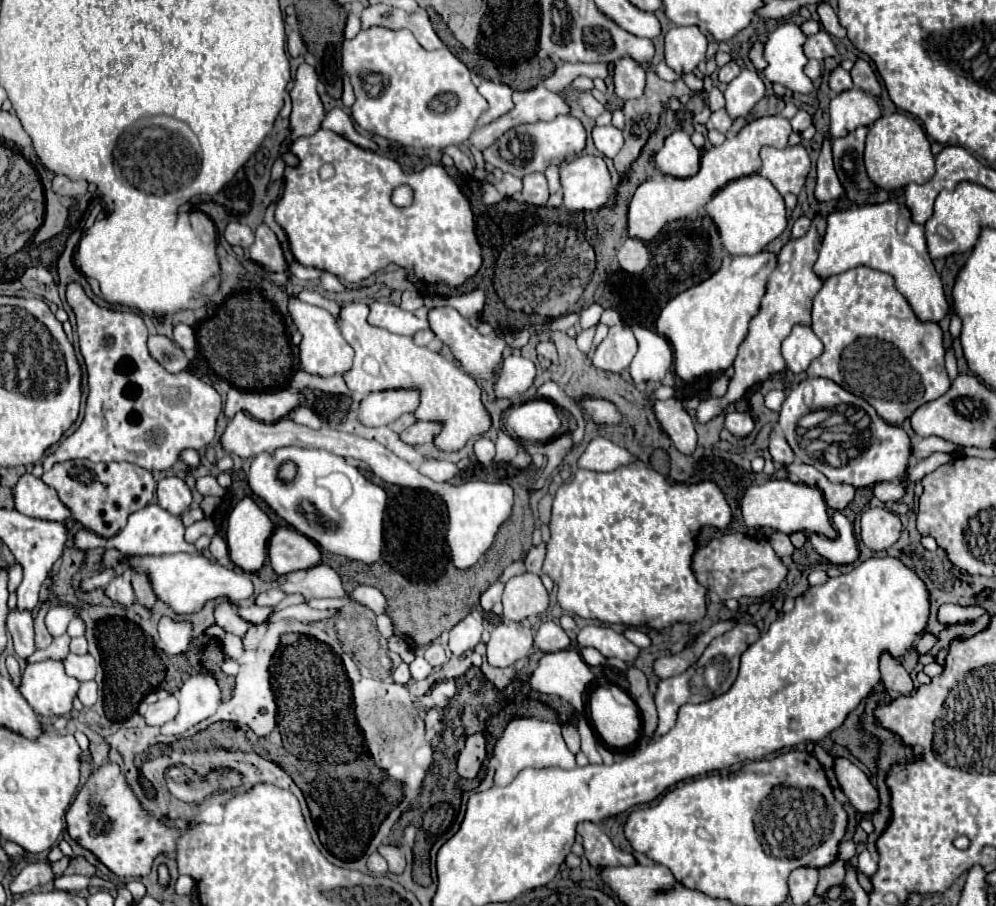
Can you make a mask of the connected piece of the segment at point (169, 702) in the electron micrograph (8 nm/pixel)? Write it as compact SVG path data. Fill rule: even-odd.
M170 694L168 698L158 700L158 702L154 702L154 704L141 702L137 712L141 716L144 716L146 724L150 724L150 726L160 726L160 724L172 720L172 718L178 714L178 700L176 700L174 694Z

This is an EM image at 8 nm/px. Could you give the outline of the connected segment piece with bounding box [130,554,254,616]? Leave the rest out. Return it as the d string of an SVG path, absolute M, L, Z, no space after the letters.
M200 554L134 556L130 566L136 572L148 574L156 596L162 598L180 616L188 616L190 612L200 610L204 602L208 602L216 596L226 596L230 602L234 602L238 598L252 598L254 596L254 586L246 576L240 576L234 570L224 568L220 564L212 564Z

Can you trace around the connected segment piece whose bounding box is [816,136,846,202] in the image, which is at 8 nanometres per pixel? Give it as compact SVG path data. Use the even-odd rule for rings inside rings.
M824 136L822 142L822 150L818 156L818 184L816 184L816 198L818 200L832 200L836 196L844 196L846 190L844 186L838 182L834 164L832 164L832 150L830 150L830 138Z

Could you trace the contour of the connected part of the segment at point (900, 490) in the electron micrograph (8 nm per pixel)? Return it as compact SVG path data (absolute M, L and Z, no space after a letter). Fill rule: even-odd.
M882 482L873 487L873 495L883 503L900 500L904 494L904 484L892 484L892 482Z

